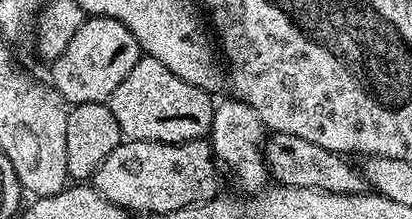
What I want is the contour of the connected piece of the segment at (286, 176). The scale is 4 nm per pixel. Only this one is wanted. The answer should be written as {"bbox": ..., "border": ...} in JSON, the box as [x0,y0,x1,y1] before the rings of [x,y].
{"bbox":[263,133,367,193],"border":[[[274,133],[263,141],[265,165],[269,169],[270,178],[276,184],[287,187],[311,187],[319,191],[332,193],[364,193],[367,189],[365,178],[360,168],[348,165],[346,158],[339,153],[332,153],[308,139],[299,139],[299,135]]]}

